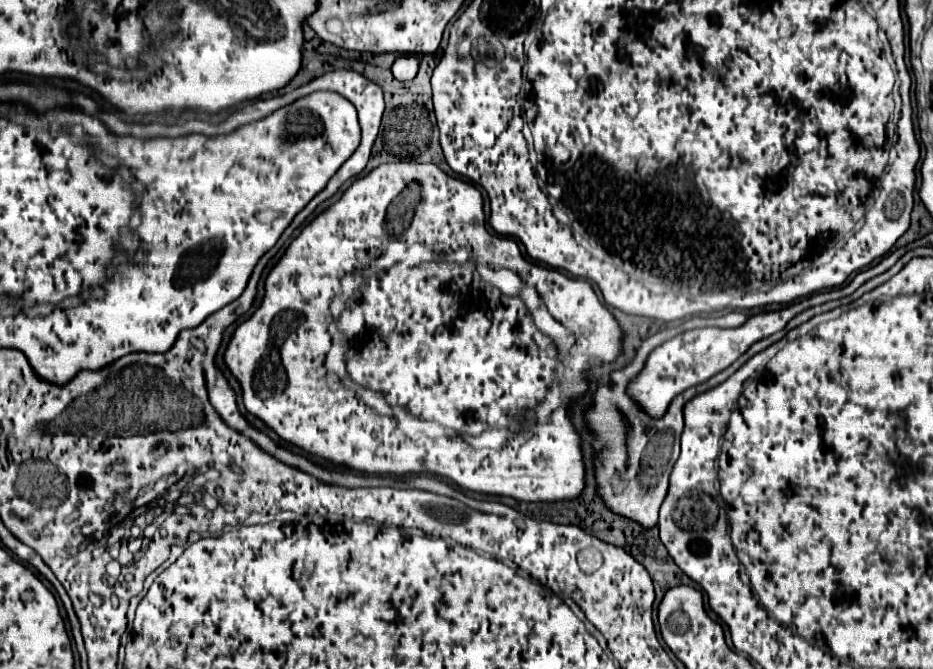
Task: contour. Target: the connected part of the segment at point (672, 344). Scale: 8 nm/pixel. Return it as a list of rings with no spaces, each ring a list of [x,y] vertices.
[[[902,247],[902,249],[896,249],[894,253],[890,253],[888,257],[884,257],[878,265],[866,269],[866,271],[860,271],[846,287],[840,287],[840,289],[834,289],[834,291],[826,291],[826,293],[818,293],[818,295],[812,295],[812,297],[806,297],[802,301],[796,301],[796,303],[790,303],[778,311],[762,311],[762,313],[756,313],[752,317],[748,317],[748,321],[736,329],[720,329],[720,327],[704,327],[704,329],[692,329],[692,331],[684,331],[680,335],[676,335],[674,339],[666,341],[664,345],[656,347],[656,351],[652,351],[652,355],[648,357],[646,361],[646,367],[644,371],[632,381],[630,385],[630,395],[632,399],[636,399],[640,403],[640,407],[644,407],[644,411],[648,415],[652,415],[654,419],[656,417],[662,417],[662,413],[668,409],[670,401],[682,393],[684,389],[690,389],[698,383],[704,383],[708,377],[720,373],[722,369],[726,369],[732,361],[736,361],[744,351],[748,351],[750,345],[754,345],[756,341],[764,339],[764,337],[770,337],[774,335],[776,331],[784,329],[784,325],[796,317],[798,313],[802,313],[804,309],[810,309],[814,305],[822,305],[826,301],[832,301],[832,299],[842,299],[846,295],[852,295],[862,283],[866,283],[868,279],[888,271],[896,261],[898,257],[902,257],[904,253],[908,251],[908,247]]]

